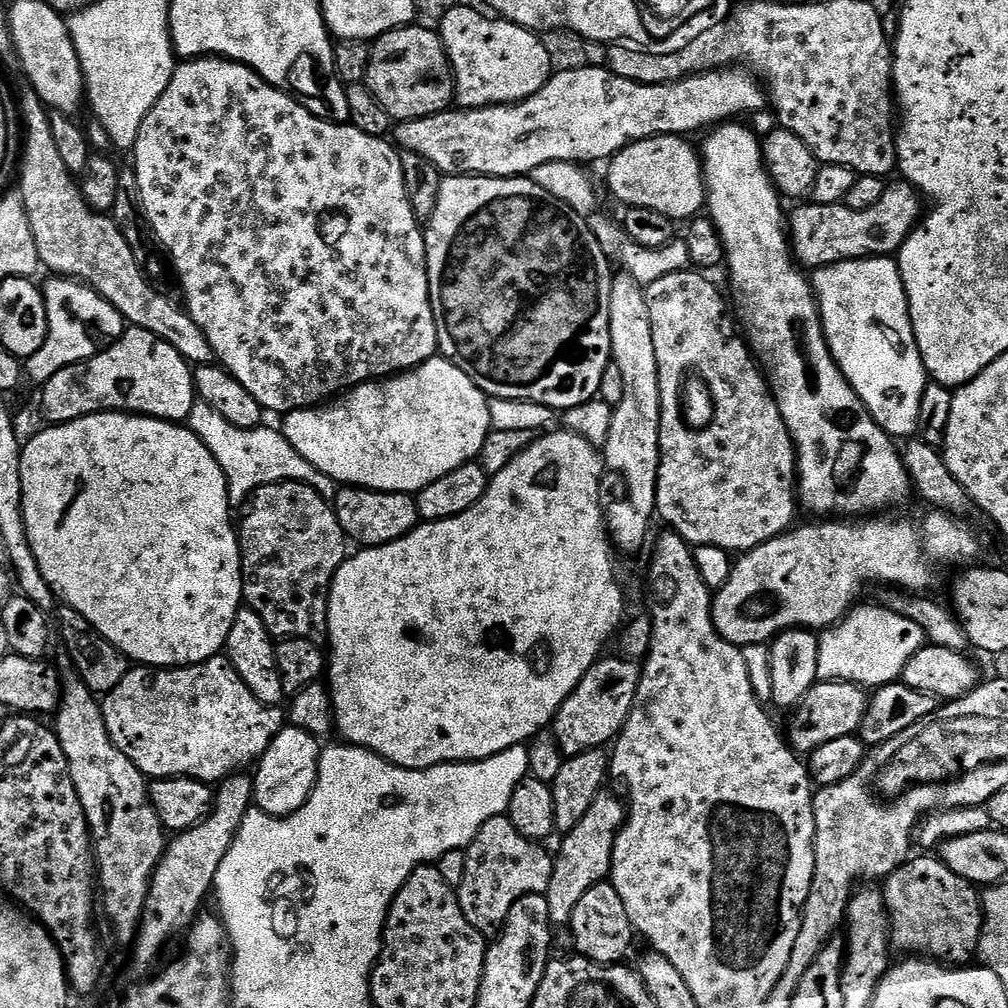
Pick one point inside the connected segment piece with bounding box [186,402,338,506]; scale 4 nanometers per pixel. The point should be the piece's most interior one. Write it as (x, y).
(251, 458)

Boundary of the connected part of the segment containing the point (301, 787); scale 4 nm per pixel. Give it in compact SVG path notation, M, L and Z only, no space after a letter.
M291 724L285 725L261 756L254 770L255 807L274 817L292 816L312 796L320 765L321 741Z

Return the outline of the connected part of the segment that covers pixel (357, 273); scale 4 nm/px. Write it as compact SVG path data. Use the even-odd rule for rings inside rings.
M201 56L177 63L170 86L166 86L162 98L158 98L150 114L146 114L146 122L142 122L134 155L138 190L142 190L148 227L159 247L172 255L190 318L194 318L202 334L206 334L216 360L235 380L242 382L269 413L287 414L296 408L315 408L359 384L407 372L437 355L424 228L410 206L406 182L402 178L400 152L387 139L362 134L362 130L352 127L351 123L334 124L310 114L300 101L270 86L253 68L247 68L237 60Z

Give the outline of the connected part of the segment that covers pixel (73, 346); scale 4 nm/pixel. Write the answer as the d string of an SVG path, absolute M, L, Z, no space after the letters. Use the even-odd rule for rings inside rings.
M71 278L48 279L52 280L42 284L48 319L46 342L26 360L27 379L33 380L36 386L43 386L50 378L54 378L54 374L58 374L58 370L87 360L90 348L92 352L102 351L105 342L117 340L126 327L123 314L87 284ZM88 340L93 340L89 348Z

